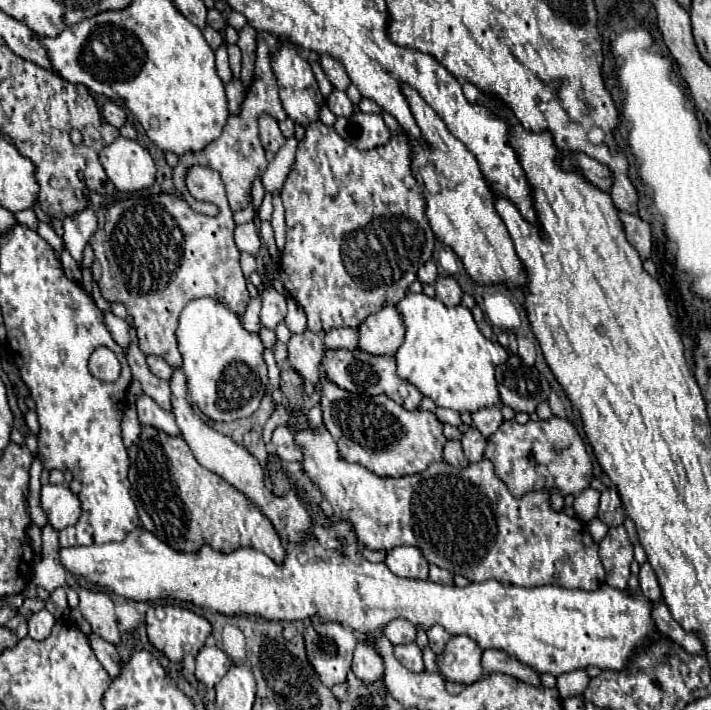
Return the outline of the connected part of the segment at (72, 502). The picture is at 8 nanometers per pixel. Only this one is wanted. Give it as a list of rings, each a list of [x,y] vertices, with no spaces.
[[[42,485],[40,505],[48,517],[48,523],[60,531],[64,527],[76,525],[82,509],[78,497],[64,485]]]

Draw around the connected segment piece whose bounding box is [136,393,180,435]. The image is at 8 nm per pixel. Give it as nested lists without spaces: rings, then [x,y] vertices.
[[[144,393],[136,401],[136,409],[138,409],[138,419],[142,425],[150,425],[168,435],[180,435],[174,415],[170,411],[164,411],[162,407],[154,405],[154,401],[150,401],[150,397],[146,397]]]

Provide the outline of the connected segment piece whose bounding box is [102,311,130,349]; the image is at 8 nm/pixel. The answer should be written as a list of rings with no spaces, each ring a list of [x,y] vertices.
[[[102,311],[102,317],[104,317],[104,323],[108,327],[108,331],[112,333],[114,341],[118,341],[118,345],[122,349],[126,349],[126,341],[130,341],[130,335],[128,335],[128,323],[126,321],[120,321],[116,315],[112,315],[110,311]]]

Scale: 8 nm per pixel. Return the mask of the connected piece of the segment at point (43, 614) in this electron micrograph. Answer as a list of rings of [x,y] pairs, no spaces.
[[[48,609],[36,611],[28,619],[28,627],[30,627],[28,635],[38,639],[38,641],[42,641],[42,639],[46,639],[50,635],[50,629],[54,627],[54,623],[56,623],[56,619],[54,619],[54,615]]]

